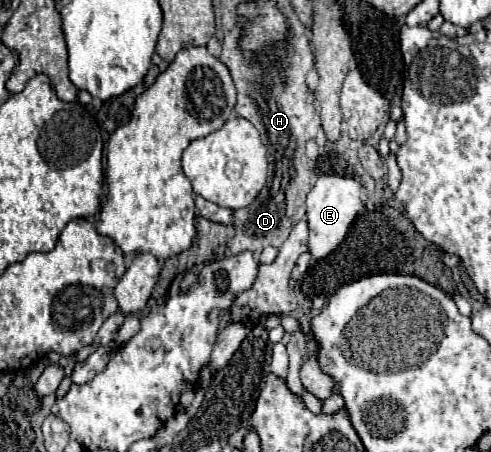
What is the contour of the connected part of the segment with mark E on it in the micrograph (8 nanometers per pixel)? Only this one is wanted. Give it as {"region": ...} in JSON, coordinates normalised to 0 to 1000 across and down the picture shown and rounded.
{"region":[[[658,385],[625,429],[625,491],[629,491],[629,531],[625,549],[637,575],[666,571],[707,522],[715,491],[739,465],[735,451],[735,407],[719,394],[699,394],[686,385]]]}

